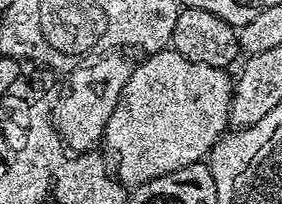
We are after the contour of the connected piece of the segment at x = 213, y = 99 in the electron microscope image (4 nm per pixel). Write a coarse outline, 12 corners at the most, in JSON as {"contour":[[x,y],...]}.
{"contour":[[172,48],[134,65],[104,153],[136,188],[202,161],[234,79]]}

